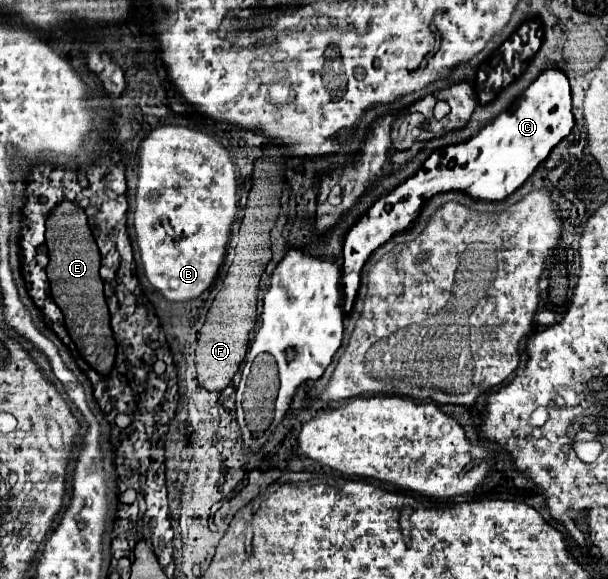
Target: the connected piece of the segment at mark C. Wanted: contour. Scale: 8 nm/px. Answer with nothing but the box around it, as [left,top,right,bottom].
[340,70,574,314]

